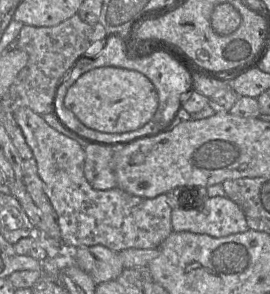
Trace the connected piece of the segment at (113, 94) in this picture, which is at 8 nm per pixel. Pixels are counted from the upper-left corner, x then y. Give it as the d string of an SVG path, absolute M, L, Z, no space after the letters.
M99 67L78 78L69 88L65 106L88 128L121 134L146 125L158 108L158 94L152 82L142 73L117 67Z

